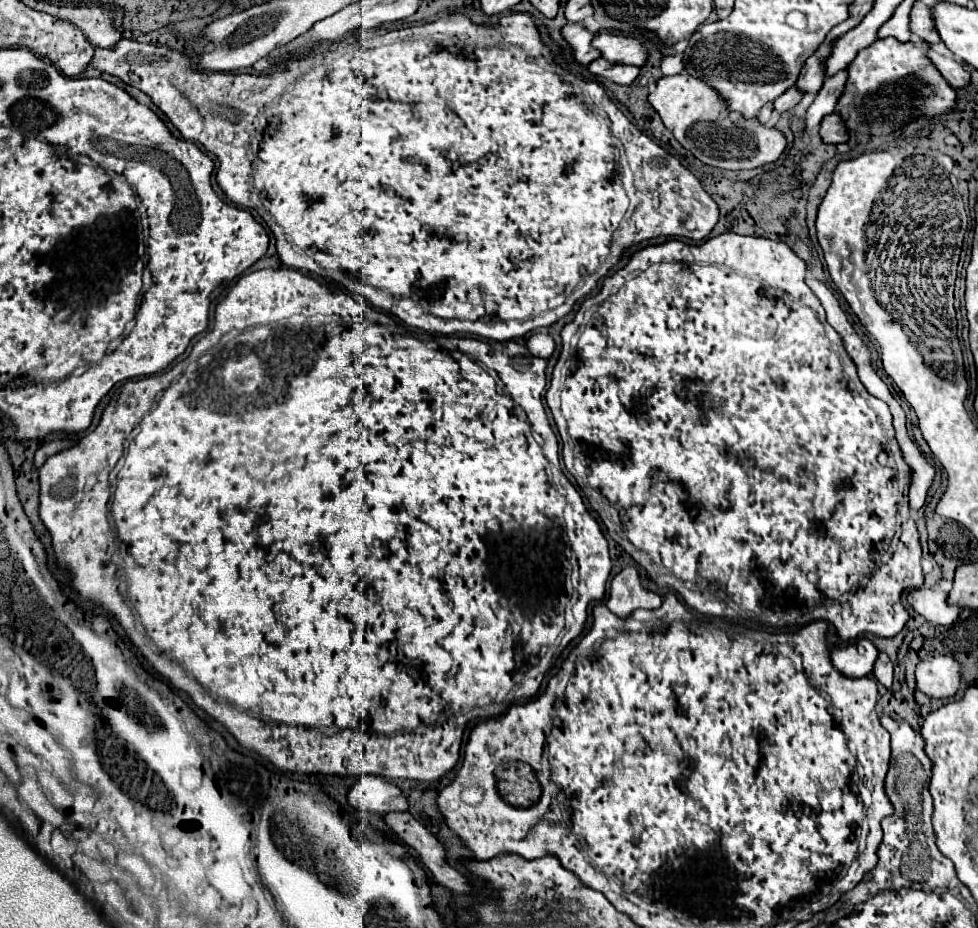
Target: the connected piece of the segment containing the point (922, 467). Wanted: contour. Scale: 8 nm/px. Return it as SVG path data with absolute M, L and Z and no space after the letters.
M902 431L902 433L896 433L896 439L898 439L898 445L904 453L904 459L906 463L912 467L912 485L910 485L910 507L914 511L920 511L924 505L926 505L926 499L928 499L928 491L932 487L932 481L934 481L934 467L922 457L920 449L910 441L908 437L908 431Z

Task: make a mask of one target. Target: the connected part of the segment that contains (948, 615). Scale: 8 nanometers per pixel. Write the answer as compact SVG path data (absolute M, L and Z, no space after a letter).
M920 587L910 591L908 603L916 613L926 617L934 625L952 625L962 611L960 605L950 605L948 593L938 587Z

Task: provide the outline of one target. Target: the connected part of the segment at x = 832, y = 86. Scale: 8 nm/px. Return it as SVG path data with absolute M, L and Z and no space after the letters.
M842 69L840 73L828 77L818 93L818 97L814 99L814 103L808 107L808 113L806 113L806 129L814 129L820 125L822 117L834 113L834 107L840 99L840 95L844 93L844 85L846 85L846 79L848 79L848 71Z

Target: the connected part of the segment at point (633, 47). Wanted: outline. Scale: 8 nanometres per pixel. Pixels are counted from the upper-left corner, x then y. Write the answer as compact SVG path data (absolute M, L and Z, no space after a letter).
M600 33L594 39L594 47L602 51L602 57L614 61L618 65L646 65L648 51L644 41L630 35L614 35L614 33Z

